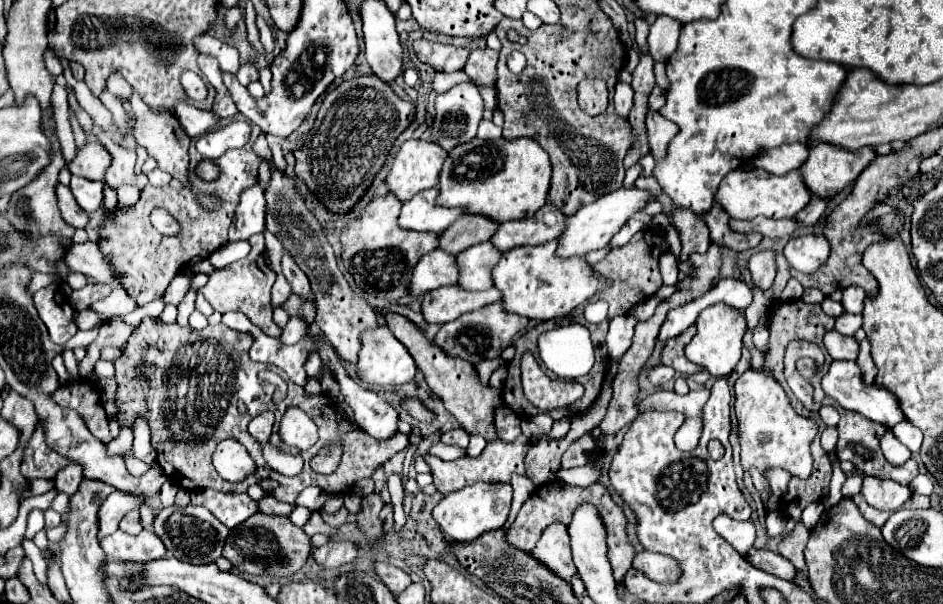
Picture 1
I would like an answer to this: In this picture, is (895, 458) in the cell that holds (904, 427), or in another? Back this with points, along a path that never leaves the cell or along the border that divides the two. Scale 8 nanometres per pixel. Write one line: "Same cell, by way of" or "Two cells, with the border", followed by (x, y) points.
Two cells, with the border (892, 430), (894, 432), (894, 435), (905, 445), (905, 448), (908, 448), (913, 453), (913, 456)

